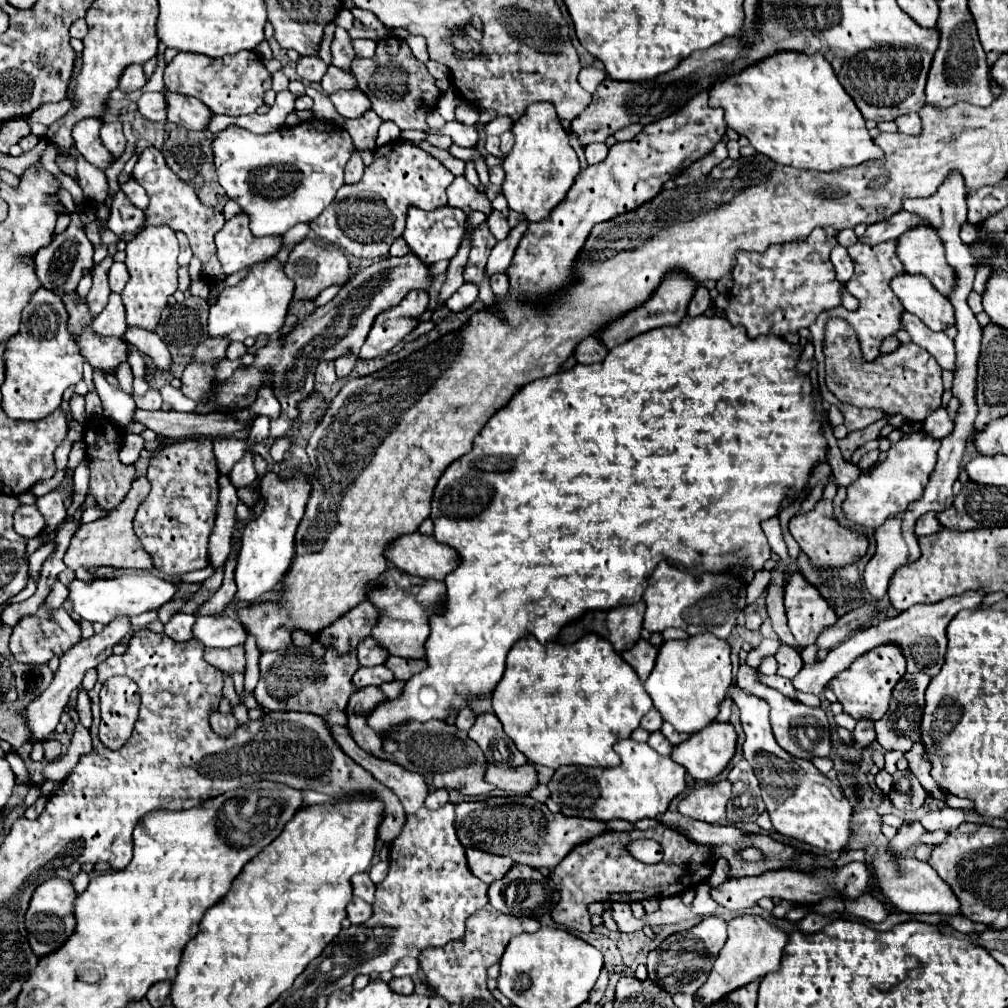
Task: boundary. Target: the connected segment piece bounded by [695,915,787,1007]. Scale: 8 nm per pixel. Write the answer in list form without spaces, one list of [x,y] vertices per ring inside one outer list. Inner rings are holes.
[[[739,915],[739,917],[731,919],[727,923],[727,931],[729,931],[727,943],[723,945],[721,953],[717,955],[707,981],[695,993],[695,999],[703,1007],[711,1007],[713,1003],[725,999],[731,991],[745,987],[747,983],[761,979],[771,971],[777,971],[783,947],[787,943],[787,935],[781,929],[777,929],[771,921],[765,921],[763,917],[757,917],[757,915]]]

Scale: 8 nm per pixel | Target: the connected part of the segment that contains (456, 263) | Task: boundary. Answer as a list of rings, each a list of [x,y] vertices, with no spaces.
[[[465,233],[465,239],[463,239],[463,245],[459,249],[459,253],[451,259],[449,263],[449,269],[447,269],[447,279],[437,295],[437,307],[445,305],[445,301],[465,283],[463,281],[463,267],[467,263],[467,257],[469,257],[469,243],[467,243],[467,233]]]

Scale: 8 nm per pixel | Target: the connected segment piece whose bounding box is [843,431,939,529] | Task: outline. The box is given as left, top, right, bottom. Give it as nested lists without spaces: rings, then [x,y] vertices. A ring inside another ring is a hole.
[[[919,431],[903,435],[901,441],[893,443],[893,447],[885,453],[885,459],[873,465],[869,471],[863,471],[859,479],[847,487],[847,499],[843,501],[845,515],[869,529],[877,529],[889,515],[903,513],[911,501],[917,501],[923,495],[923,489],[929,481],[929,473],[937,461],[939,439]]]

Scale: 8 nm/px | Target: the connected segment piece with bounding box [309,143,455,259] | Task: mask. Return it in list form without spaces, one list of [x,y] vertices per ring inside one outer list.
[[[389,143],[385,147],[375,149],[375,161],[365,169],[363,179],[357,185],[343,185],[337,191],[331,207],[327,207],[327,211],[323,211],[323,215],[319,215],[319,219],[315,219],[315,223],[309,223],[309,227],[315,231],[317,237],[321,237],[333,245],[339,245],[343,251],[347,251],[353,257],[359,257],[359,259],[385,257],[385,255],[389,255],[391,243],[397,237],[401,237],[401,233],[405,229],[407,209],[419,207],[425,211],[433,211],[435,207],[447,205],[445,189],[453,183],[453,179],[455,179],[455,175],[443,163],[439,163],[433,155],[425,153],[423,149],[419,149],[411,143]]]

